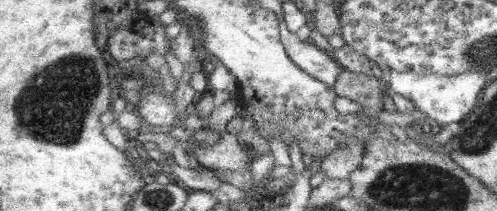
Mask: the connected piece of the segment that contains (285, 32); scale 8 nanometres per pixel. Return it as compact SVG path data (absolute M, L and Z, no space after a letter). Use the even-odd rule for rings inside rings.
M279 19L279 35L281 35L281 41L285 44L289 57L303 71L320 79L329 87L334 87L343 67L333 57L333 54L319 49L311 40L301 41L295 32L292 33L287 29L284 19Z

